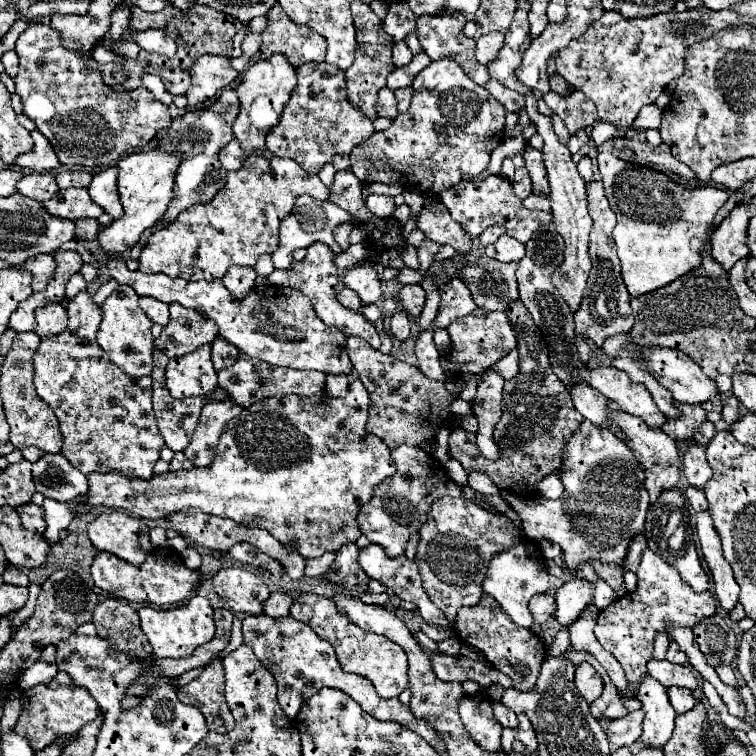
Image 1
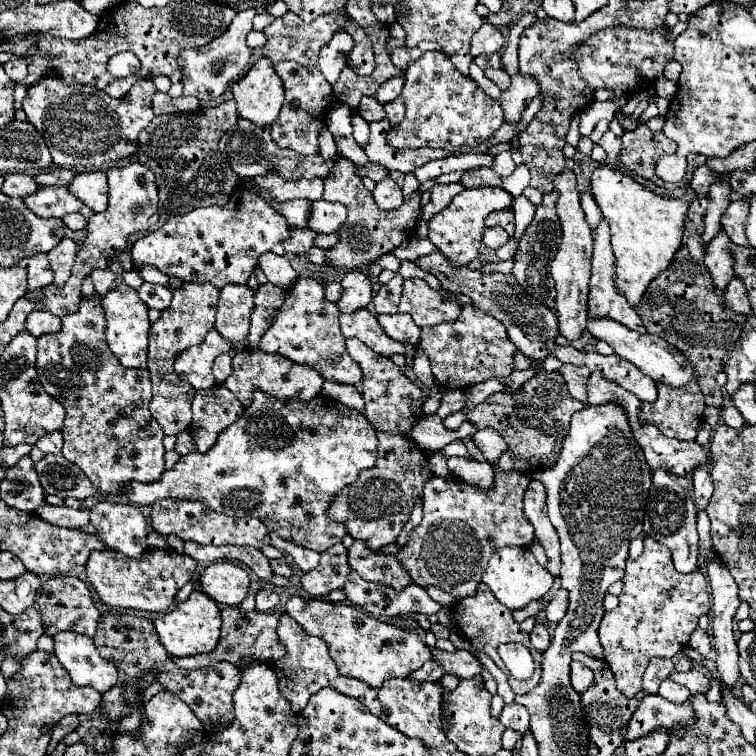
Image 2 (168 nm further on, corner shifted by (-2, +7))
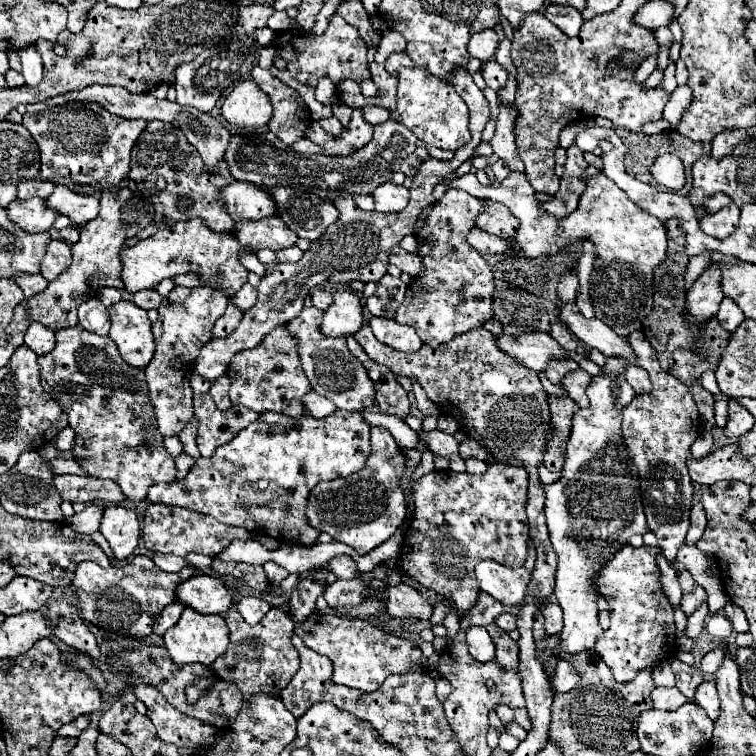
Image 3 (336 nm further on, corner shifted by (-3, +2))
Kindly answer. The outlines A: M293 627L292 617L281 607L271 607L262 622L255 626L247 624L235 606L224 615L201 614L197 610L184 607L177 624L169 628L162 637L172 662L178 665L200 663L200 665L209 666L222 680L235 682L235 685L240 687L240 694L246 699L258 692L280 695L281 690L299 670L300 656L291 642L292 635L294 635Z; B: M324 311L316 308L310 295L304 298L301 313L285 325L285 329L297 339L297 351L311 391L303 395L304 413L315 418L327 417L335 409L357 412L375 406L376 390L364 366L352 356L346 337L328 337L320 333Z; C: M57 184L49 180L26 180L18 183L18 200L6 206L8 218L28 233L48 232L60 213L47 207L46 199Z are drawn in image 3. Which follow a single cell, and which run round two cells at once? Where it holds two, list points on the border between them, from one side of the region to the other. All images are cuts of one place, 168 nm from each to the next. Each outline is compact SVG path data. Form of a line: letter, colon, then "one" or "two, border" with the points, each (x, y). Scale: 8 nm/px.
A: two, border (224, 615), (229, 635), (228, 644), (211, 666)
B: two, border (312, 390), (330, 399), (336, 408)
C: two, border (18, 199), (34, 196), (45, 199)

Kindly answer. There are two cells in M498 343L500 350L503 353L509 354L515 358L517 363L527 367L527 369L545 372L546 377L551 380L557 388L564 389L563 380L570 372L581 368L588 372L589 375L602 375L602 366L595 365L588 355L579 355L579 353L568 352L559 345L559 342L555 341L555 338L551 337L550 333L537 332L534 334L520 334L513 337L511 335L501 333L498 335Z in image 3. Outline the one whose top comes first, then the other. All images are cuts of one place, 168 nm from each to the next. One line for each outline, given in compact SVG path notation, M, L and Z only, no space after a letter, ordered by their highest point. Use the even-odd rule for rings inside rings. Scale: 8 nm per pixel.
M537 332L516 337L501 333L498 335L498 343L503 353L509 354L517 363L536 373L544 371L553 360L570 359L589 375L602 375L602 366L595 365L587 354L581 356L579 353L568 352L550 333Z
M570 359L553 360L548 363L548 367L544 369L546 377L551 380L557 388L564 389L563 380L570 372L578 370L579 364Z

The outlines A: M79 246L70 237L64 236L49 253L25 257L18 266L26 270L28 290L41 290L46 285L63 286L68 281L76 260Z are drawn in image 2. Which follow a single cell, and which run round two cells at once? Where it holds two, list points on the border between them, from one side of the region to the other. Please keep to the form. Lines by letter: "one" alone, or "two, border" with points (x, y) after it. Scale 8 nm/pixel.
A: two, border (46, 254), (45, 257), (53, 274), (52, 282)

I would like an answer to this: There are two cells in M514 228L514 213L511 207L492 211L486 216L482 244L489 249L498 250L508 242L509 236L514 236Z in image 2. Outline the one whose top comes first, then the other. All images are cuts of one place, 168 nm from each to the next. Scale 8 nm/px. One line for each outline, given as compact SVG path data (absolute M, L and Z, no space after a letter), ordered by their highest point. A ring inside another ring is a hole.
M511 207L500 211L492 211L486 216L485 227L497 227L506 230L508 236L514 236L514 213Z
M485 227L482 234L482 244L489 249L498 250L508 242L509 236L506 230L497 227Z

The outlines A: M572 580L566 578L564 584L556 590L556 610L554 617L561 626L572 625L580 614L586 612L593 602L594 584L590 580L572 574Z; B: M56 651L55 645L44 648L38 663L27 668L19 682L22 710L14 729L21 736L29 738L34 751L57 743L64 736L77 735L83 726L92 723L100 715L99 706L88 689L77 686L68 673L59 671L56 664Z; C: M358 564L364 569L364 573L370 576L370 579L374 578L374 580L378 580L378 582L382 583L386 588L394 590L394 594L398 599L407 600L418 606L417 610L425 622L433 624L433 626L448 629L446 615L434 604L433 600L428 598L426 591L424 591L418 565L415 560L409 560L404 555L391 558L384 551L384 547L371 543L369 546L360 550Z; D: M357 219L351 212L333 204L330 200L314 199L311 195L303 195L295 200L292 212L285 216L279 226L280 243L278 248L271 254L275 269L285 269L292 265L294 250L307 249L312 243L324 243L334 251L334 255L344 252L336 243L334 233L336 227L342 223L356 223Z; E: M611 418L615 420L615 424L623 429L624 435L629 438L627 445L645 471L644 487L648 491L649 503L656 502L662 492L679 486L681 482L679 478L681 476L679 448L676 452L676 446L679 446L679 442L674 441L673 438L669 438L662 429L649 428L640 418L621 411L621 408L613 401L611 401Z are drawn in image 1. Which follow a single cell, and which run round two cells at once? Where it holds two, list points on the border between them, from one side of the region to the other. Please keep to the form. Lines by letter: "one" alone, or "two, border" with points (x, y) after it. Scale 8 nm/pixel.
A: one
B: two, border (58, 670), (47, 682), (38, 683), (27, 690), (20, 691)
C: one
D: one
E: one

